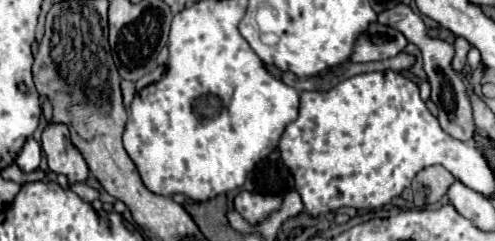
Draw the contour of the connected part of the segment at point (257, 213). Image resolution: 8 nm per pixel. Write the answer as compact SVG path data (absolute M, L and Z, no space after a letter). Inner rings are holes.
M239 191L235 197L235 211L251 225L259 225L273 211L279 211L283 203L281 195L265 195L257 191Z

